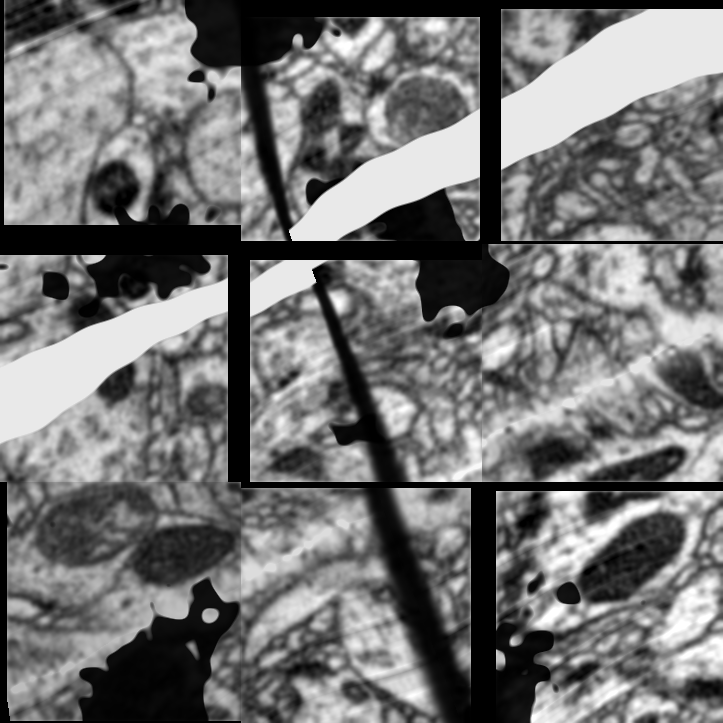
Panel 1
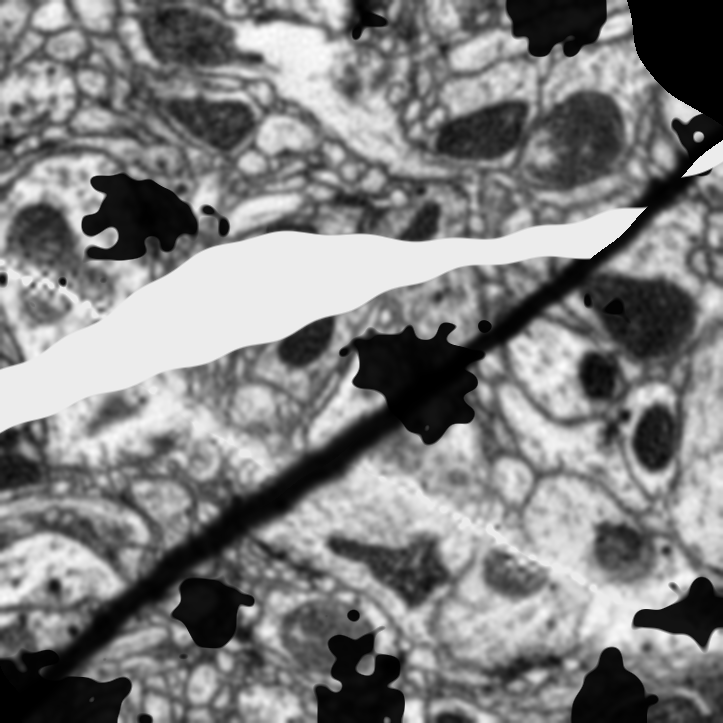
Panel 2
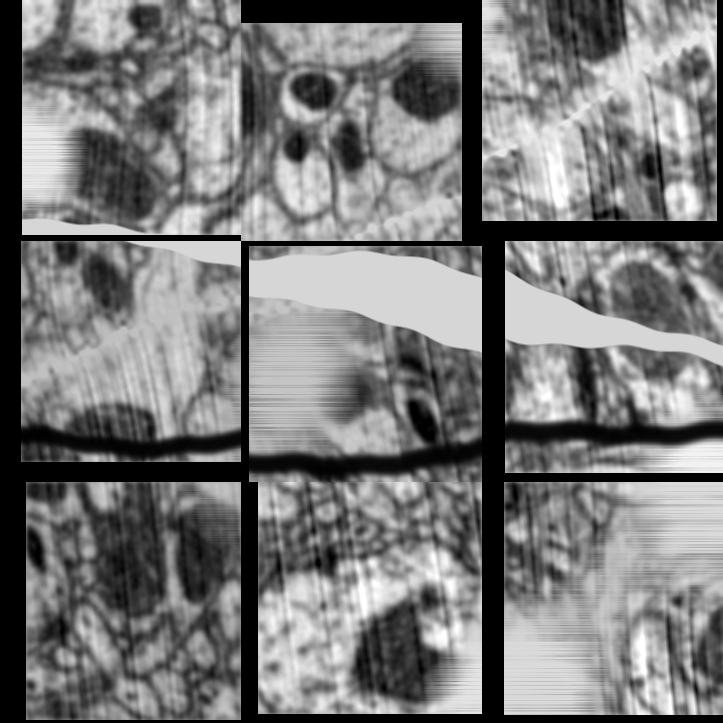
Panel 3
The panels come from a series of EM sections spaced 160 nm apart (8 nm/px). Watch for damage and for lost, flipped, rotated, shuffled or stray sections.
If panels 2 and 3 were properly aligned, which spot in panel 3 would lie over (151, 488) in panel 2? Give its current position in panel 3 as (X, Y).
(539, 575)

